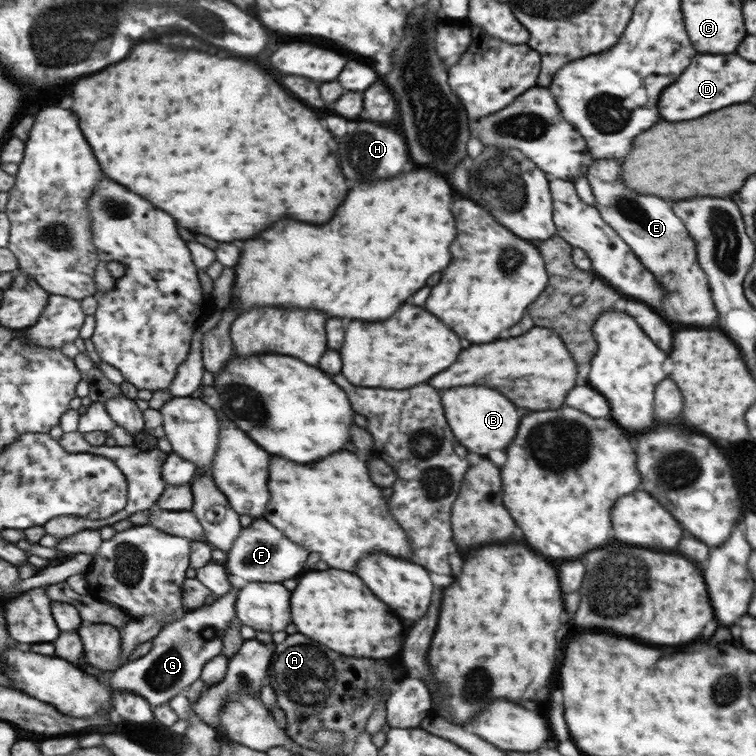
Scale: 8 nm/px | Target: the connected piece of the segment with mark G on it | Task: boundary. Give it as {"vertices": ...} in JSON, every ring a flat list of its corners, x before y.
{"vertices":[[231,584,230,592,218,597,217,602,202,606,194,613,187,612,184,618,166,624,152,640,151,651,137,660,127,660,113,672,109,685,114,690,138,693,157,708,179,695,183,688,197,682,201,679,204,666,221,652,224,629,234,619,234,602,238,590]]}

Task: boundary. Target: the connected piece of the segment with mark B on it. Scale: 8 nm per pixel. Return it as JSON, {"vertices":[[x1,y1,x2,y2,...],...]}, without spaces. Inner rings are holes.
{"vertices":[[459,386,455,390,443,390,439,394,443,394,443,406,447,406,446,422,451,422,451,430,455,430,455,438,459,438,459,442,463,442,467,450,477,454,487,454,489,450,505,450,509,446,519,424,519,414,505,396,483,386]]}

